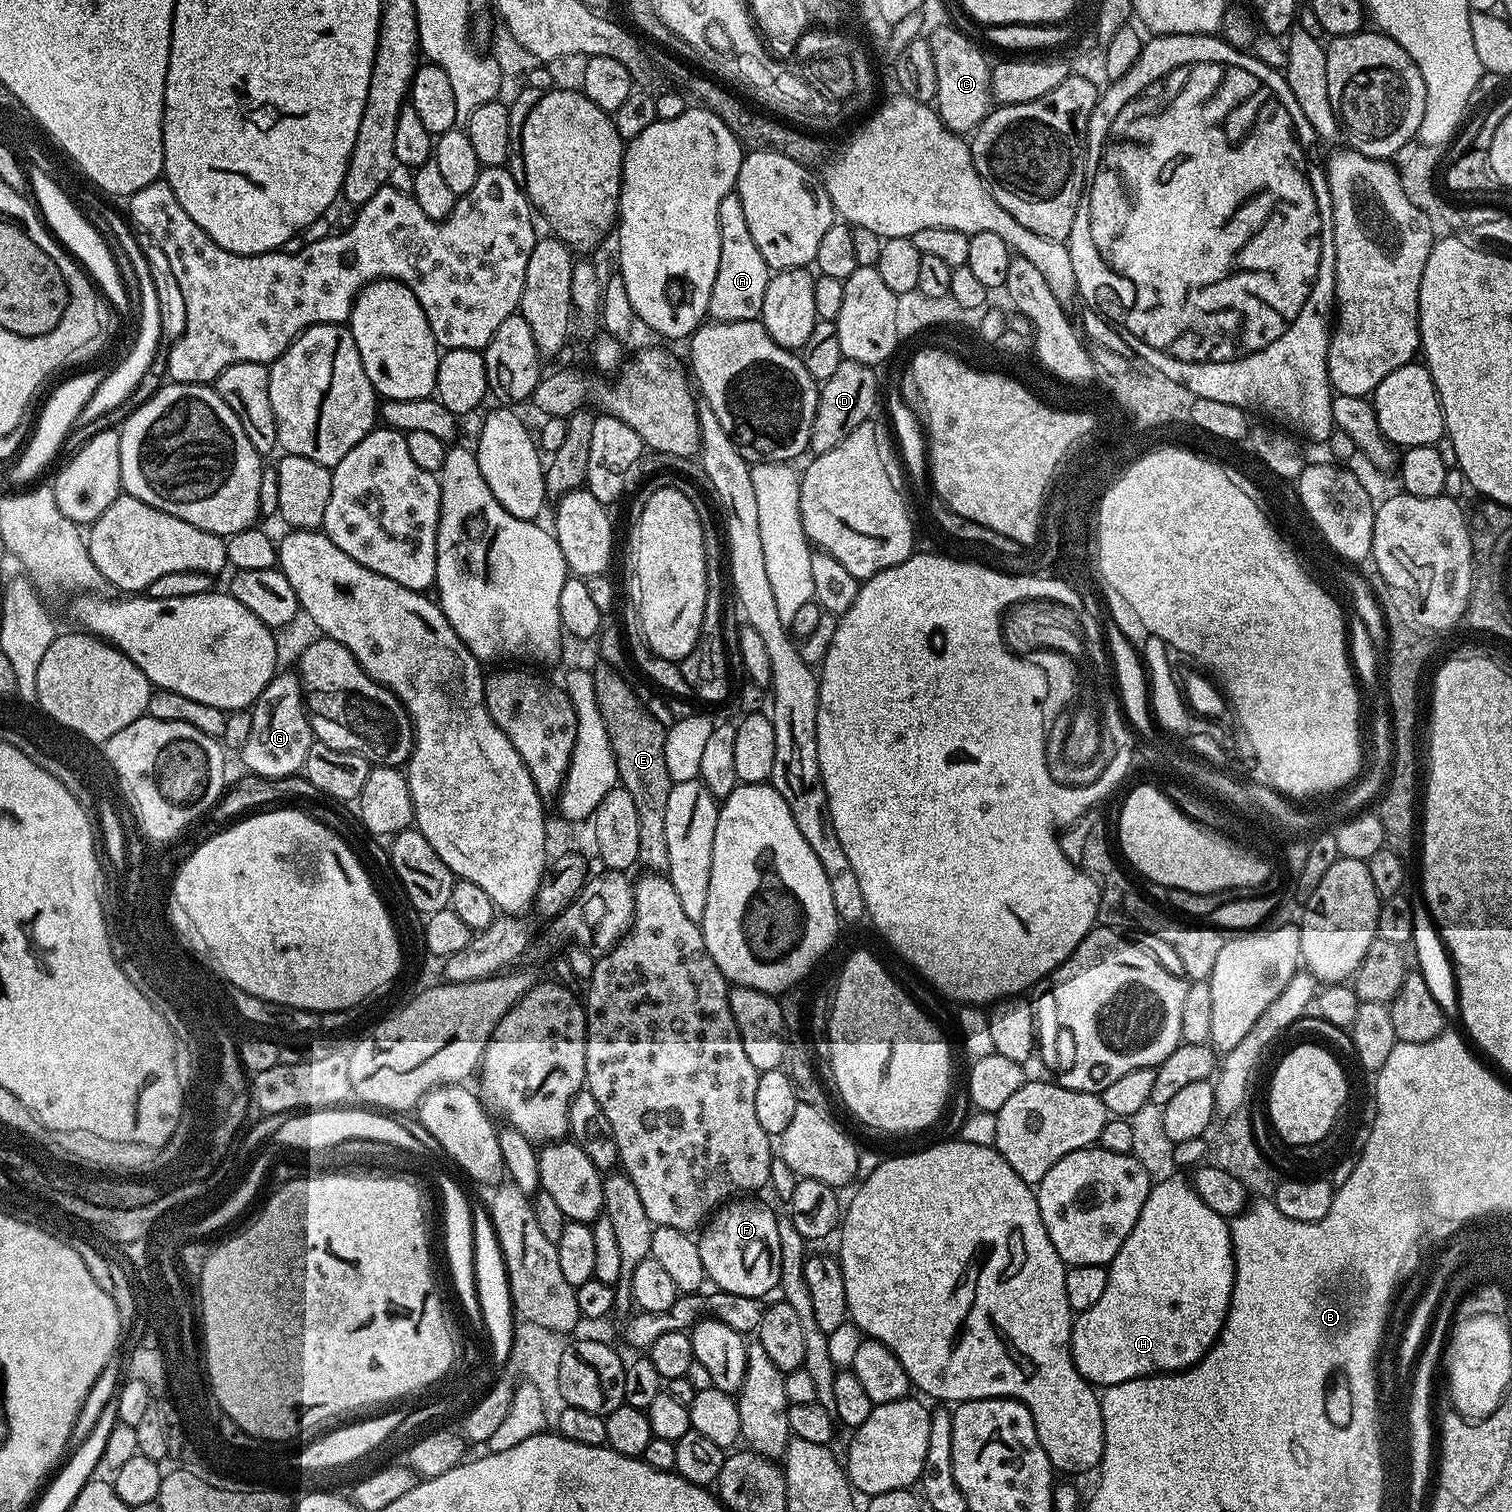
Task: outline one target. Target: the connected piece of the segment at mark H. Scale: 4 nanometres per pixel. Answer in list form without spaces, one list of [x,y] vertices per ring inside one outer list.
[[[1171,1178],[1160,1183],[1153,1183],[1146,1198],[1146,1206],[1142,1206],[1142,1214],[1138,1214],[1138,1222],[1134,1222],[1134,1230],[1130,1230],[1126,1242],[1122,1242],[1118,1254],[1113,1258],[1111,1264],[1107,1265],[1108,1277],[1106,1278],[1106,1290],[1102,1293],[1102,1298],[1098,1298],[1098,1303],[1090,1306],[1090,1310],[1079,1313],[1075,1317],[1072,1326],[1072,1361],[1076,1369],[1093,1386],[1130,1382],[1134,1378],[1142,1378],[1161,1372],[1182,1372],[1198,1363],[1214,1346],[1214,1342],[1220,1336],[1230,1306],[1232,1287],[1236,1277],[1236,1260],[1232,1256],[1230,1224],[1225,1217],[1218,1215],[1214,1210],[1210,1210],[1210,1207],[1202,1202],[1202,1198],[1198,1196],[1193,1185],[1187,1179],[1186,1181],[1178,1179]]]

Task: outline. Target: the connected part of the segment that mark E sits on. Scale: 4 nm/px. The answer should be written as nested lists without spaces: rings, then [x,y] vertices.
[[[600,666],[594,672],[594,694],[598,702],[598,710],[602,714],[602,722],[606,726],[606,734],[610,738],[614,772],[618,777],[619,787],[630,790],[634,797],[634,806],[638,809],[638,854],[639,863],[645,864],[652,874],[667,873],[670,853],[666,847],[666,801],[670,798],[670,790],[674,781],[670,778],[670,770],[666,766],[666,729],[648,712],[647,703],[636,697],[636,692],[623,680],[619,671],[607,666]]]

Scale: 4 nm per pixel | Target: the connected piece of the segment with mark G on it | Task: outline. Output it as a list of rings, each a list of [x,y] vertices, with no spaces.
[[[295,671],[283,672],[273,676],[266,690],[262,690],[255,704],[251,705],[250,738],[246,738],[246,742],[238,749],[238,756],[251,775],[269,776],[271,780],[297,775],[303,769],[306,754],[310,754],[310,746],[314,743],[299,675]]]

